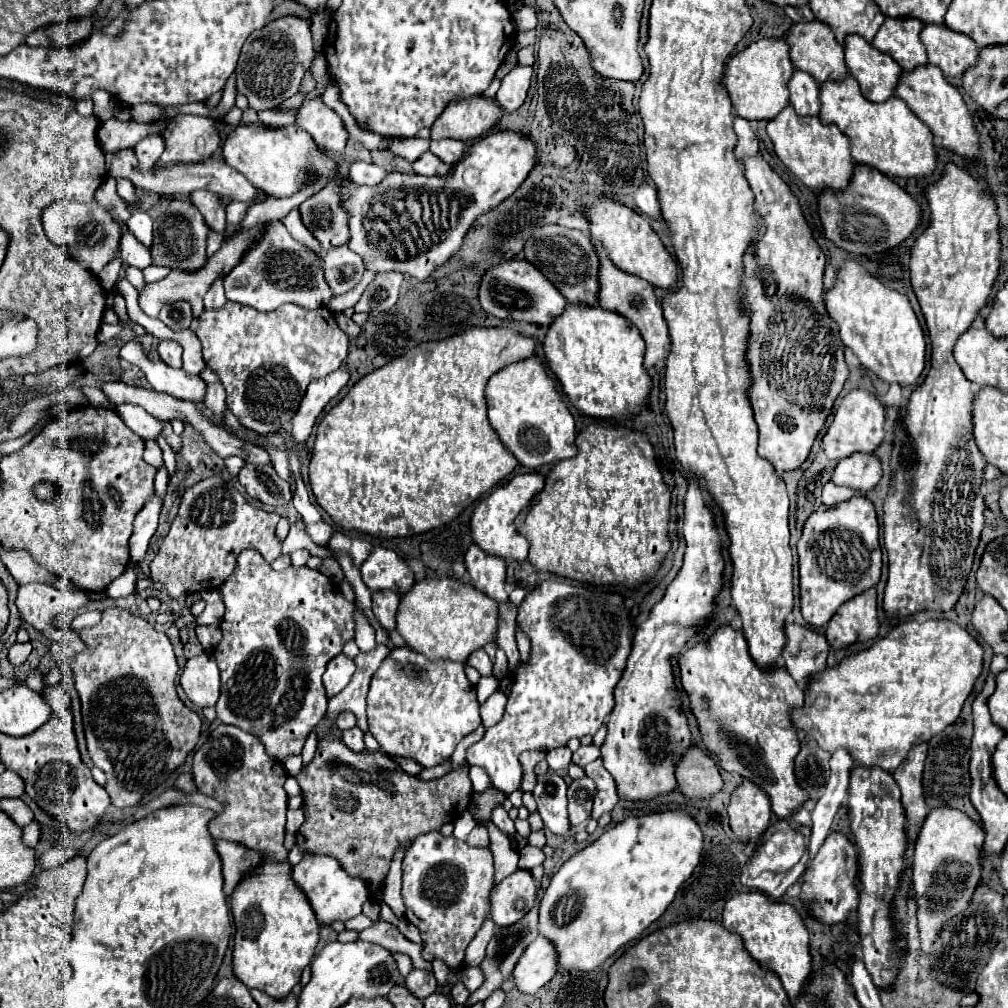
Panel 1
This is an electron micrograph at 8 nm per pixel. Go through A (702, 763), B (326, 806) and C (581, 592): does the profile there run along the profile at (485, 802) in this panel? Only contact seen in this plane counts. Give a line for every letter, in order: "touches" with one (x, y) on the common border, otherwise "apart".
A: apart
B: touches (470, 801)
C: touches (500, 789)

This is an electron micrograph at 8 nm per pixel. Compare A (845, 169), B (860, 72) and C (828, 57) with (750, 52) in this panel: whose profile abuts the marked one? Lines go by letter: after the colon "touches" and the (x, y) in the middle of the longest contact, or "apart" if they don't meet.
A: touches (778, 112)
B: apart
C: touches (788, 53)

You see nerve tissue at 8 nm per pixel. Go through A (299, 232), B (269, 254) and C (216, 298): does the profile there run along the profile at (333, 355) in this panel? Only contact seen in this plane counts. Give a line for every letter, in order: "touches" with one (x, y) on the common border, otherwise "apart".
A: apart
B: touches (277, 307)
C: touches (216, 308)

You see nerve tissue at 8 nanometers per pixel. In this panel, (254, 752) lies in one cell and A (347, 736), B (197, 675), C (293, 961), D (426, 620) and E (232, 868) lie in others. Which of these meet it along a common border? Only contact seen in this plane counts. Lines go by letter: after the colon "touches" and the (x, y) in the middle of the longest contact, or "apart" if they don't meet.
A: apart
B: apart
C: touches (275, 860)
D: apart
E: touches (239, 843)

